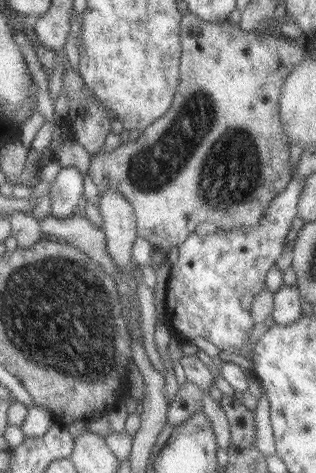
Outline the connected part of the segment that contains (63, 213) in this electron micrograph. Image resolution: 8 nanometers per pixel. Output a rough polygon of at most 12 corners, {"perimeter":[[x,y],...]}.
{"perimeter":[[65,167],[51,184],[51,216],[77,213],[84,174]]}

